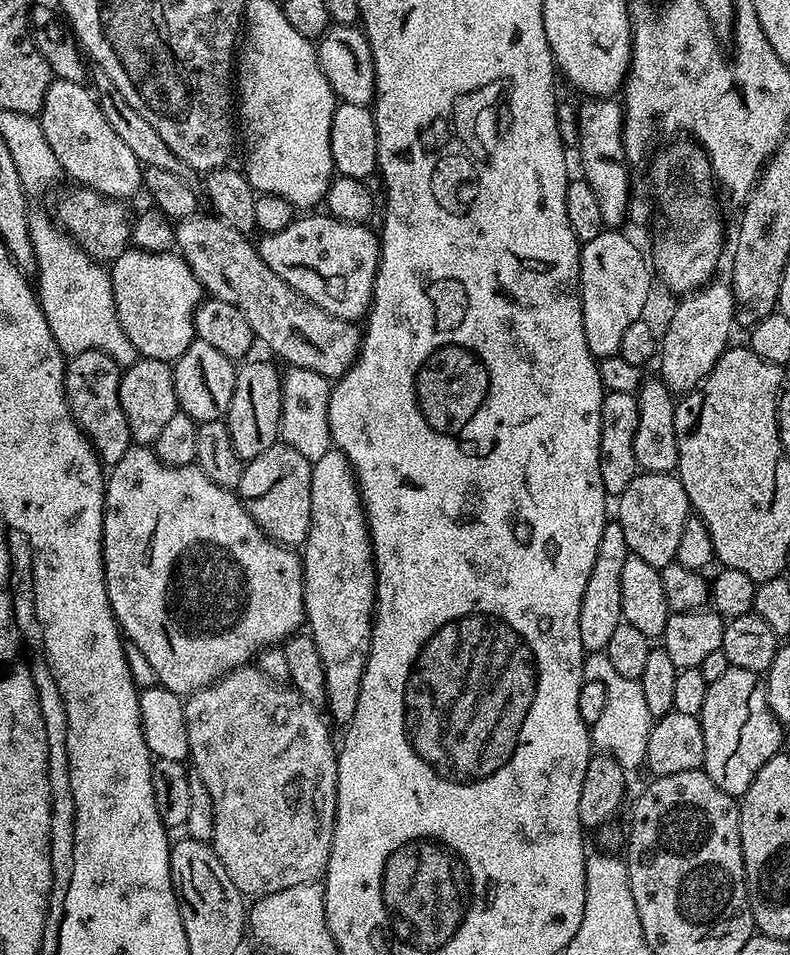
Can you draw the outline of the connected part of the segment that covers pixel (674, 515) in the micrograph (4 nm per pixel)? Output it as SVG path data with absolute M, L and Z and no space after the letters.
M641 471L630 482L629 488L620 497L616 508L622 534L626 534L626 546L629 553L642 562L650 562L655 568L665 568L673 563L678 554L678 546L683 528L690 515L690 505L686 486L682 486L679 475L671 472Z

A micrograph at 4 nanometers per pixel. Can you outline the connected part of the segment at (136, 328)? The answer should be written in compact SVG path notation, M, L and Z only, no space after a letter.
M132 246L125 250L117 260L111 261L110 275L118 322L122 330L126 330L126 338L134 342L137 353L150 360L175 362L196 339L194 317L196 317L196 308L202 299L202 289L198 278L192 273L184 257L172 250L146 252L140 247Z

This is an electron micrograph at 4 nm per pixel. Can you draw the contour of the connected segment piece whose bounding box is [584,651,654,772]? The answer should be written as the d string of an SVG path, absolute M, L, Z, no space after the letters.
M607 651L590 652L584 657L584 679L610 681L610 718L612 716L612 748L610 754L624 768L632 772L647 759L650 730L654 718L647 709L646 694L643 693L639 680L625 678L610 666Z

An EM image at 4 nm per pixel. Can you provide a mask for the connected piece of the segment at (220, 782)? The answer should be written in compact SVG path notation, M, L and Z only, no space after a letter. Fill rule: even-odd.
M245 666L229 672L227 676L211 684L209 688L191 693L184 700L190 764L195 775L200 776L202 782L206 782L206 790L210 790L210 802L214 802L214 834L210 845L221 860L222 866L226 868L226 872L230 874L231 881L245 898L269 896L278 894L278 890L290 890L290 886L314 884L328 871L332 831L336 817L336 795L338 794L338 762L336 761L338 748L335 743L332 745L332 736L328 733L323 718L320 717L320 711L317 705L310 703L299 692L272 681L256 666Z

